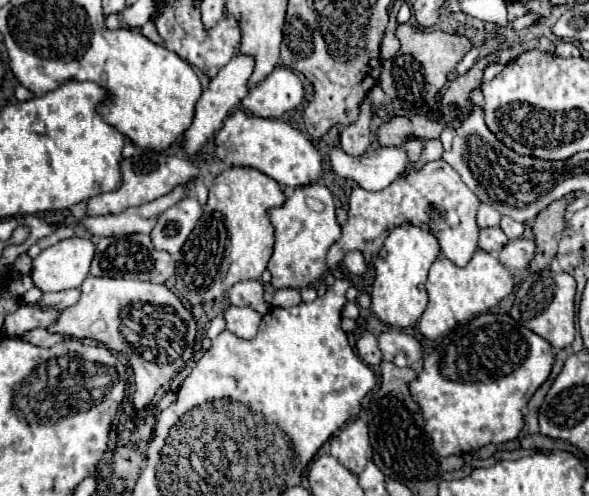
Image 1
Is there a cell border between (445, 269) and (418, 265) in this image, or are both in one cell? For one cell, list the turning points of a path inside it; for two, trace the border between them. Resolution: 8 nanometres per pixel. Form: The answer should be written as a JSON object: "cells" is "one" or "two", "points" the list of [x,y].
{"cells":"two","points":[[416,326],[428,304],[428,292],[425,284],[427,283],[429,270],[433,262],[441,256]]}

